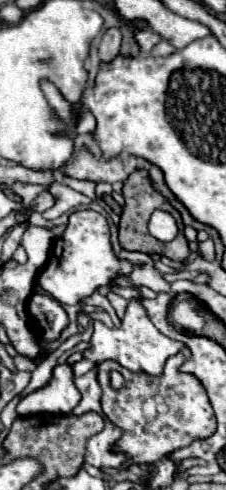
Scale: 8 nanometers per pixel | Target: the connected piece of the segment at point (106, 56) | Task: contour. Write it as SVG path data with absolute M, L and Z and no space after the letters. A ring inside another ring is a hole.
M109 28L103 38L101 38L101 44L99 44L99 58L101 62L111 62L117 58L119 54L119 48L121 48L121 30L119 28Z

